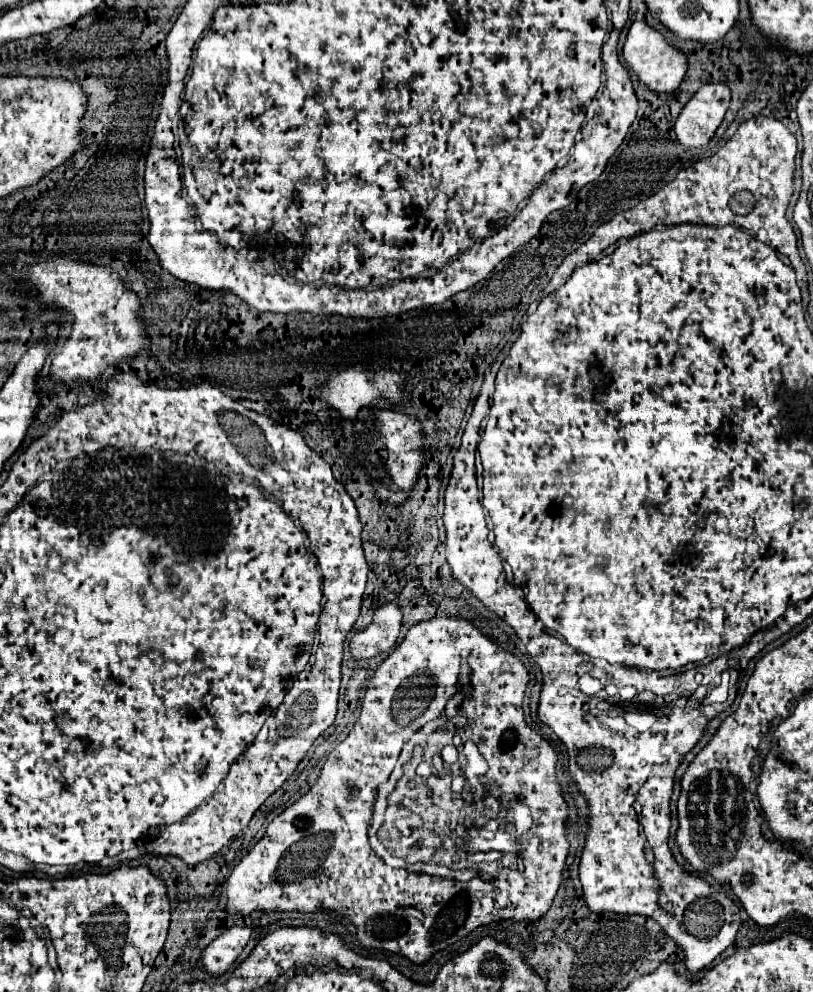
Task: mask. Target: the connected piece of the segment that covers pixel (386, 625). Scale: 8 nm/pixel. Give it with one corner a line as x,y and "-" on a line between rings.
384,604
382,608
378,608
374,614
374,622
366,630
356,632
350,640
350,652
354,660
388,652
400,634
400,624
402,612
396,604

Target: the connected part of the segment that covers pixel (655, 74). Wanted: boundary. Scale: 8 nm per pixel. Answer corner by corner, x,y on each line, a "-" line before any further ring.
634,22
630,26
624,48
622,48
622,56
628,64
628,68
638,78
638,82
648,86
656,94
674,92
686,74
686,56
682,52
678,52
674,46
670,46
656,30
652,30
644,22

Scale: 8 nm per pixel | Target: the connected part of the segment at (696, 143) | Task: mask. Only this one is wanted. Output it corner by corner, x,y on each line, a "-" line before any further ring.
704,84
682,108
678,120
674,122
674,130
678,142
686,148
702,148
706,146
730,104
730,90
724,84

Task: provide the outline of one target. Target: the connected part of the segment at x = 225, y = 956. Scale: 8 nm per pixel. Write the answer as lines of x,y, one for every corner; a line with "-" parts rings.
250,926
228,928
224,934
220,934
214,942
206,946
206,950
202,952
202,966
212,976
224,974
230,968
230,964
240,956
250,934
252,934

